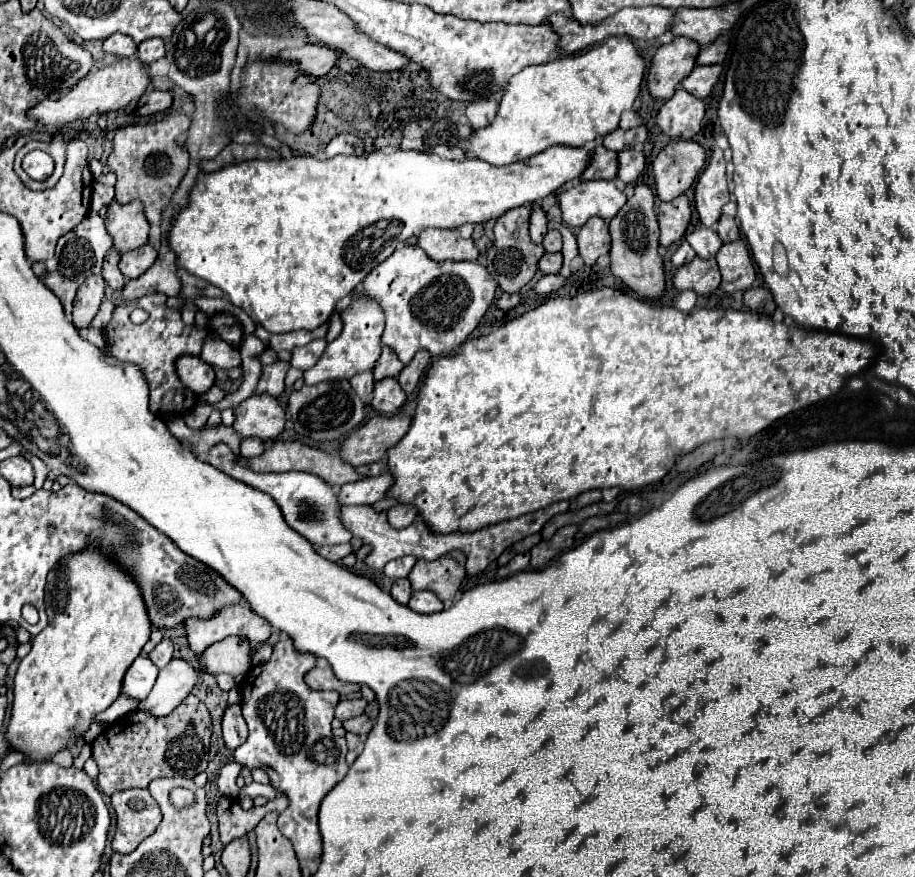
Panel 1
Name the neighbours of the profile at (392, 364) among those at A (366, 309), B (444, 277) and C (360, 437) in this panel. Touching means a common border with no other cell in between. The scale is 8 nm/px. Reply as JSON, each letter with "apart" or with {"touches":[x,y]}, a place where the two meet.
{"A":{"touches":[378,358]},"B":{"touches":[394,352]},"C":"apart"}

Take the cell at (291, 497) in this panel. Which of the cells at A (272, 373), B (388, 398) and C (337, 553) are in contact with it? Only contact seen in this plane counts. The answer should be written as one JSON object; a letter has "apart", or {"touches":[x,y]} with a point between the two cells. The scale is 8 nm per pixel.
{"A":"apart","B":"apart","C":{"touches":[333,544]}}

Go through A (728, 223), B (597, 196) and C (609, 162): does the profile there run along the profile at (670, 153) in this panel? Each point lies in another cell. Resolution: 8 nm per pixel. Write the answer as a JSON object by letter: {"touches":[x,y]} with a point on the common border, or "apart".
{"A":"apart","B":"apart","C":"apart"}

